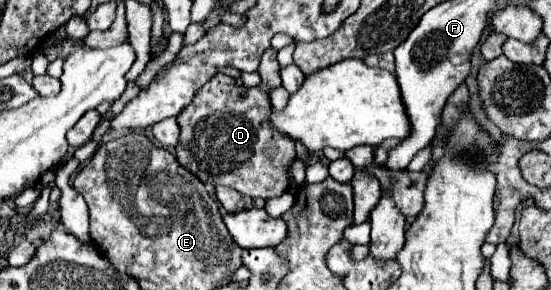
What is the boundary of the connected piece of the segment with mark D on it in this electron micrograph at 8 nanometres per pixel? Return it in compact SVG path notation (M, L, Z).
M267 49L261 57L259 75L261 83L257 87L235 87L233 79L229 75L213 75L201 89L197 89L193 101L177 115L177 123L181 127L181 137L175 147L177 161L187 167L199 181L209 183L213 187L225 185L235 191L239 191L245 197L261 197L271 199L279 197L283 191L289 189L287 183L287 163L295 157L295 143L293 139L283 133L279 133L275 127L271 127L269 115L271 115L271 91L275 87L281 87L281 75L279 75L279 61L277 51Z

